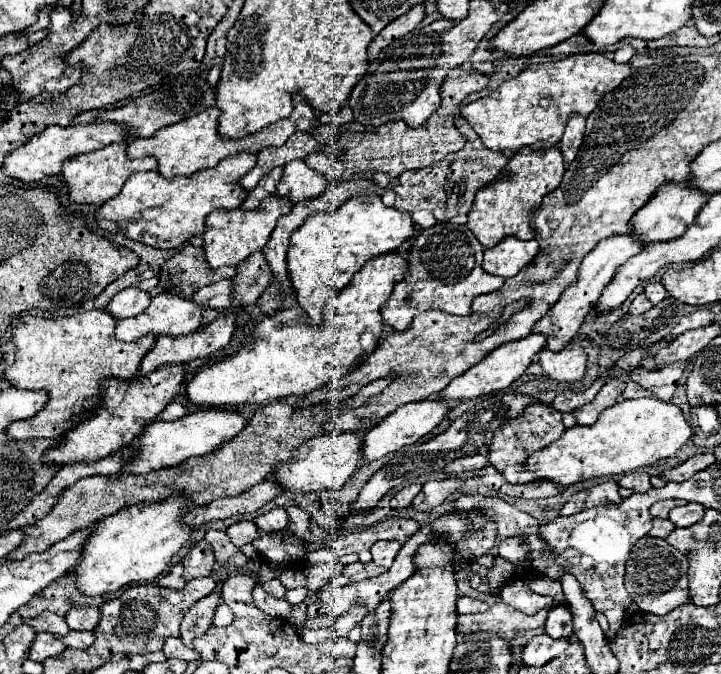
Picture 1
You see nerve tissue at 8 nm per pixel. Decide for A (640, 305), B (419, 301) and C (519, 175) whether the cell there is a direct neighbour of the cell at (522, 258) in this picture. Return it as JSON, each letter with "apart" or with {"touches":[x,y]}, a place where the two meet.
{"A":"apart","B":{"touches":[486,270]},"C":{"touches":[507,237]}}

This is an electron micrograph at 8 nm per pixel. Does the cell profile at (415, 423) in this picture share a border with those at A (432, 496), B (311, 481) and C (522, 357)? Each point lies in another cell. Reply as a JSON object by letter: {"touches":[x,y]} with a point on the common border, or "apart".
{"A":"apart","B":{"touches":[363,447]},"C":{"touches":[443,399]}}

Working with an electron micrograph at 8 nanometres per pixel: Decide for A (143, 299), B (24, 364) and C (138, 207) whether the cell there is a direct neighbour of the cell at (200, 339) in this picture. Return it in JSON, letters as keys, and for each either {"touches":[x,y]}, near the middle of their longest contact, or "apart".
{"A":"apart","B":{"touches":[146,354]},"C":"apart"}

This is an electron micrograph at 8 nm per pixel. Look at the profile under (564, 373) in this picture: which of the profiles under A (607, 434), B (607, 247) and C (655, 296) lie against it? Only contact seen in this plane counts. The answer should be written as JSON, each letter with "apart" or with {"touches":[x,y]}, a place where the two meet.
{"A":"apart","B":{"touches":[559,350]},"C":"apart"}

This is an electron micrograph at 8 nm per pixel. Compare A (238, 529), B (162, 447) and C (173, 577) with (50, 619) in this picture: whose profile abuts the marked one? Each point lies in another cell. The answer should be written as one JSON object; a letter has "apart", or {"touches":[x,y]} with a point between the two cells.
{"A":"apart","B":"apart","C":"apart"}

